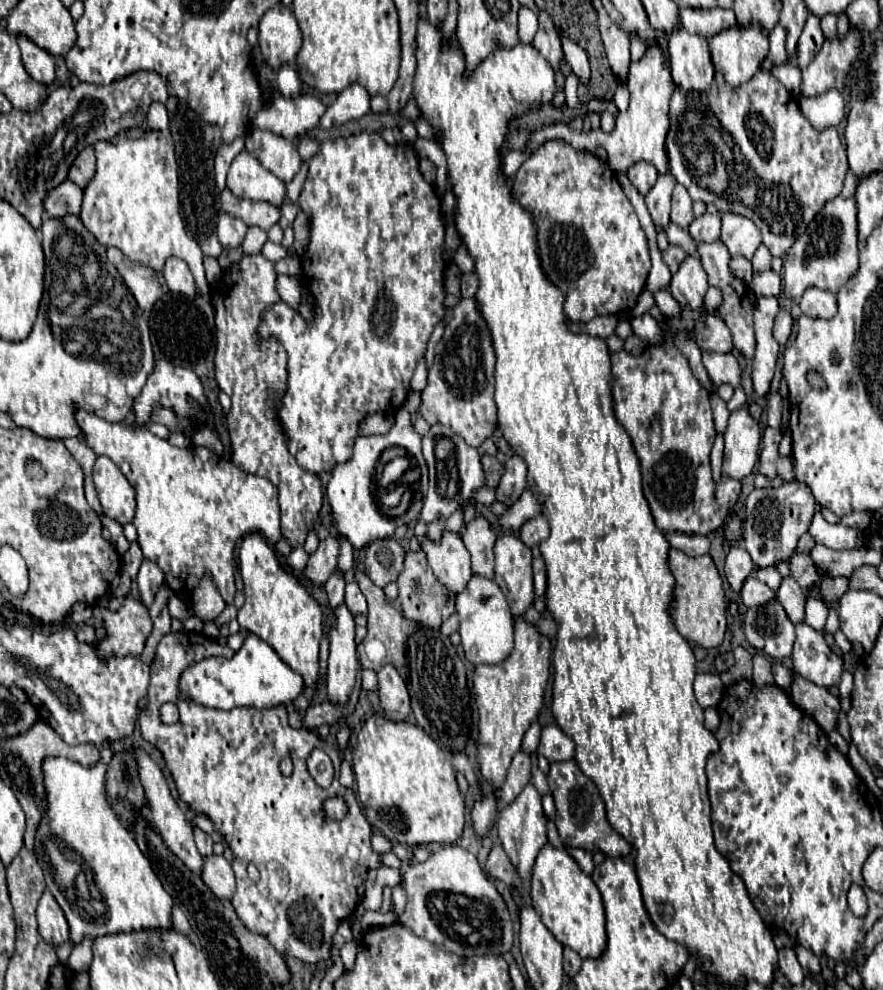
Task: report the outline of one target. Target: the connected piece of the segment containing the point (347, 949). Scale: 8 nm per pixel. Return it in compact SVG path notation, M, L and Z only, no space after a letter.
M351 940L347 942L343 948L341 948L341 960L345 964L345 968L353 968L353 962L355 962L355 954L357 954L357 942Z

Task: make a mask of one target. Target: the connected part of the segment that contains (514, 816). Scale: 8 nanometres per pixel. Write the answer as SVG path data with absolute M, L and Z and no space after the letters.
M527 784L523 788L523 792L509 806L505 806L499 812L499 822L497 822L499 840L503 844L505 854L509 856L511 864L515 866L515 870L517 870L517 874L521 878L521 884L515 886L515 890L519 890L519 892L529 888L529 878L531 878L531 870L533 870L535 858L537 858L541 846L547 842L545 824L547 824L547 818L543 814L543 806L541 806L541 794L531 784Z

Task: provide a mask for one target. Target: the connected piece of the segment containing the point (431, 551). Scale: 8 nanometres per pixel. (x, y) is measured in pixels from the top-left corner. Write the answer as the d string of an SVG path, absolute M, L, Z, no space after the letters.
M417 522L415 532L413 532L421 542L421 550L427 554L429 566L433 568L433 574L437 580L449 588L451 594L461 594L465 590L469 578L473 576L471 572L471 562L469 562L469 552L463 546L463 540L457 534L445 532L439 544L433 544L427 534L425 534L425 522Z

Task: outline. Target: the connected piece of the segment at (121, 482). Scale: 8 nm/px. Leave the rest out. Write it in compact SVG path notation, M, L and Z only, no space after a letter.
M99 456L95 460L93 482L105 516L115 518L123 526L131 522L135 514L135 490L111 458Z

